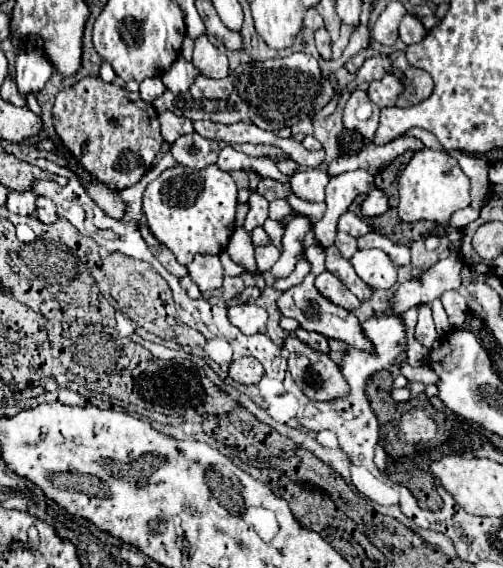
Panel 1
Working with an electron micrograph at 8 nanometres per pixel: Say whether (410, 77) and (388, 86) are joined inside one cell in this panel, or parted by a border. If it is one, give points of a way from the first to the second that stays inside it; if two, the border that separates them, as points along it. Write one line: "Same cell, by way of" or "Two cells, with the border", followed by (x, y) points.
Two cells, with the border (391, 72), (403, 84), (403, 90), (401, 91), (401, 93), (399, 93), (399, 96), (397, 97), (396, 106)

